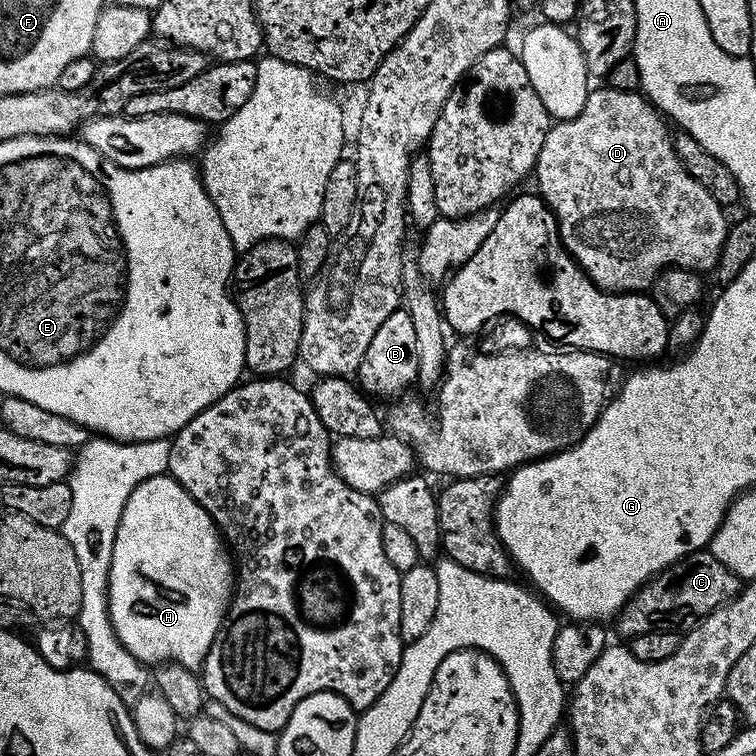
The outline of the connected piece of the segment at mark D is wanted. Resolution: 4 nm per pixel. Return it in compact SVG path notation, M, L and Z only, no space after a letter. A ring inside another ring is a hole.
M607 86L593 87L586 98L586 106L582 106L580 113L569 120L561 120L553 123L546 134L546 142L542 142L542 150L538 154L538 162L534 173L534 181L538 187L538 195L542 197L548 209L556 215L556 225L560 231L560 240L564 248L576 259L580 269L589 276L599 288L605 292L644 292L651 289L656 276L665 268L691 268L692 271L701 274L715 269L718 262L718 254L722 250L722 242L726 242L726 234L730 223L729 217L724 217L725 209L678 162L678 154L672 145L673 133L668 132L669 125L665 117L656 111L648 97L640 92L627 92L626 90L614 90Z

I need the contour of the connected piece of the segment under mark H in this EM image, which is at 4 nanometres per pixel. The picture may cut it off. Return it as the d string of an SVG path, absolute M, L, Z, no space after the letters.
M174 477L146 478L122 510L110 562L108 614L122 646L145 666L181 664L199 669L224 624L233 595L234 560L208 511Z

